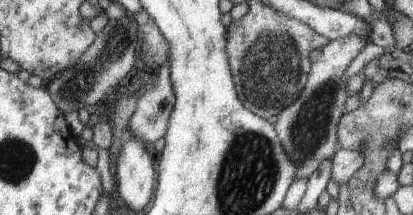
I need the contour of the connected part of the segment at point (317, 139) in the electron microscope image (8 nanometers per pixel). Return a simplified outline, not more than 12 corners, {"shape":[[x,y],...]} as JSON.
{"shape":[[368,37],[321,48],[275,127],[297,179],[339,150],[346,69]]}

